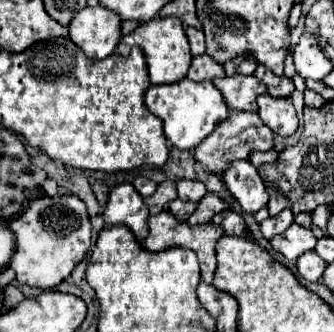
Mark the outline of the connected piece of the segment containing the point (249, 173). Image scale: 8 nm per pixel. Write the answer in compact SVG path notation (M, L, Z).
M249 160L233 162L223 174L223 182L245 212L255 214L259 208L267 206L267 188L257 168Z

